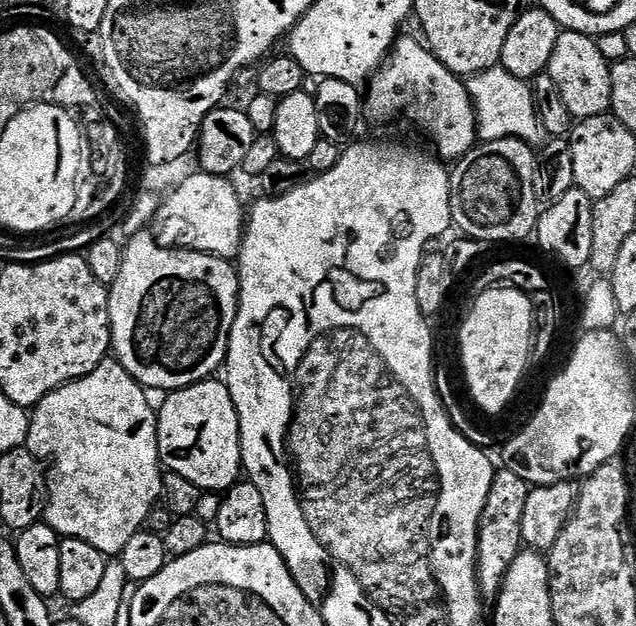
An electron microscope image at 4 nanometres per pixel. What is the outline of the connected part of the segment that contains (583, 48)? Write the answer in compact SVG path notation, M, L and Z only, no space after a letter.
M563 30L553 50L553 60L547 66L547 74L556 86L557 96L565 100L571 117L576 120L592 118L611 110L611 66L601 56L598 41L590 34L576 30Z

